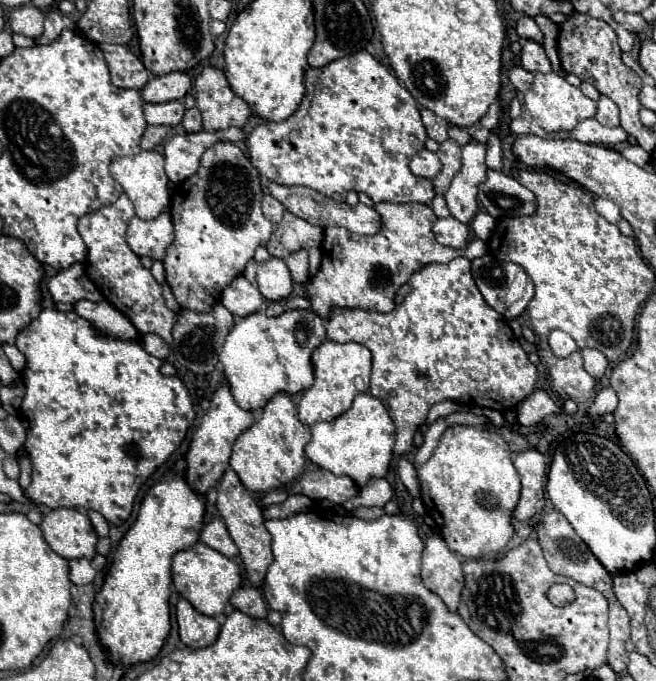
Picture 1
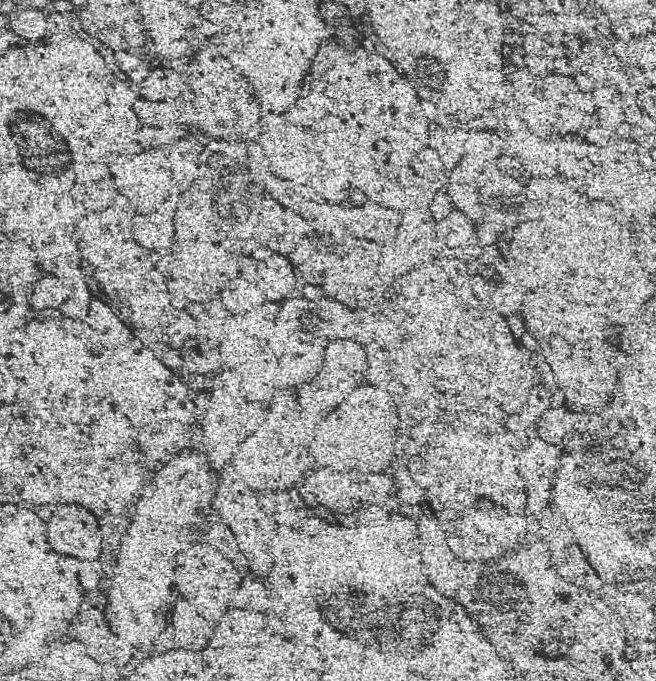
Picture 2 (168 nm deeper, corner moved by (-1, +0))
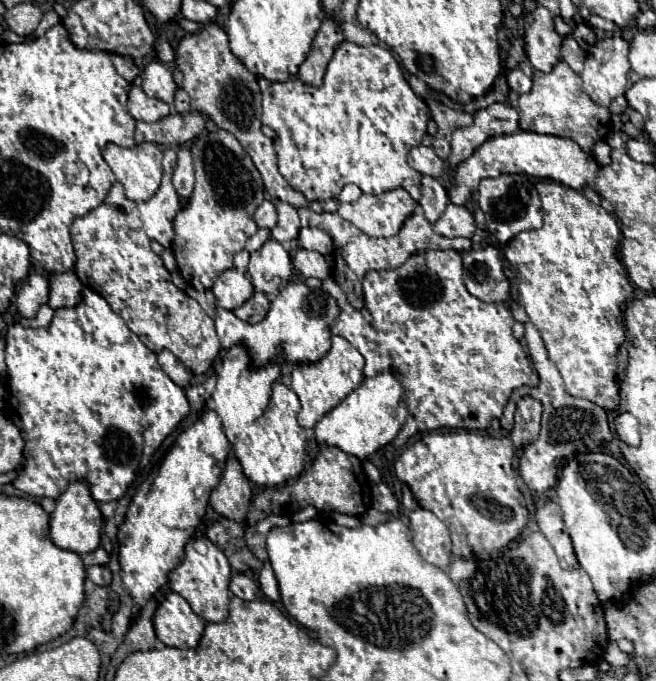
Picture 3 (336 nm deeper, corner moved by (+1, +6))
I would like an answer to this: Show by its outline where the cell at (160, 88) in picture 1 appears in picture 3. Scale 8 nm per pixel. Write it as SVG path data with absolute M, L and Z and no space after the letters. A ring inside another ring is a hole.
M150 62L142 72L142 90L152 98L172 104L174 92L176 92L176 82L164 64Z

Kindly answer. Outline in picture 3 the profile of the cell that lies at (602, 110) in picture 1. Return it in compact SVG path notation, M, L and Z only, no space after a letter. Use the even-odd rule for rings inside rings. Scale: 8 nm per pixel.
M620 36L598 40L584 62L584 92L598 106L610 108L612 100L628 90L628 42Z

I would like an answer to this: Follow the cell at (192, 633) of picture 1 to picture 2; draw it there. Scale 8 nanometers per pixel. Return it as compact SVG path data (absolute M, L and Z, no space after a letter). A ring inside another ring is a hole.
M176 598L172 603L172 638L181 650L198 652L208 644L210 624L194 610L192 602L184 598Z

